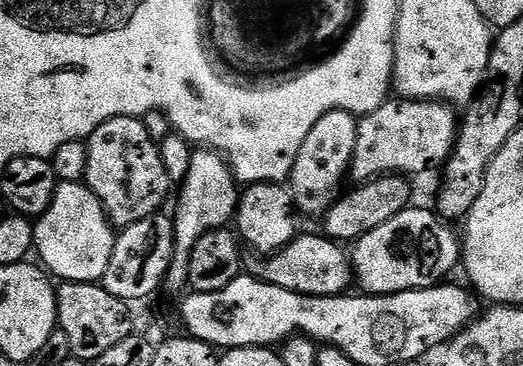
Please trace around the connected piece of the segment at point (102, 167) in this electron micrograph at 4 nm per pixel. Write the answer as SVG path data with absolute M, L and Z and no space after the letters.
M137 117L108 119L86 141L88 147L88 171L85 185L100 199L106 208L110 224L125 227L148 219L163 208L172 182L164 171L164 159L159 142L148 135L148 127Z

